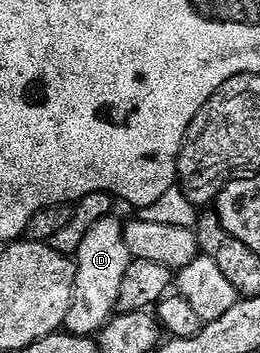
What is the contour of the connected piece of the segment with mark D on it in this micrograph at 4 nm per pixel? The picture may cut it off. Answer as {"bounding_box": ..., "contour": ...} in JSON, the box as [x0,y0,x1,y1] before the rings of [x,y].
{"bounding_box":[64,215,131,337],"contour":[[[110,215],[99,219],[91,231],[87,231],[87,239],[79,243],[79,251],[75,254],[75,283],[73,284],[73,302],[65,316],[64,328],[80,337],[93,337],[101,332],[101,328],[114,316],[121,300],[123,275],[127,275],[127,267],[131,258],[125,242],[125,225]]]}

